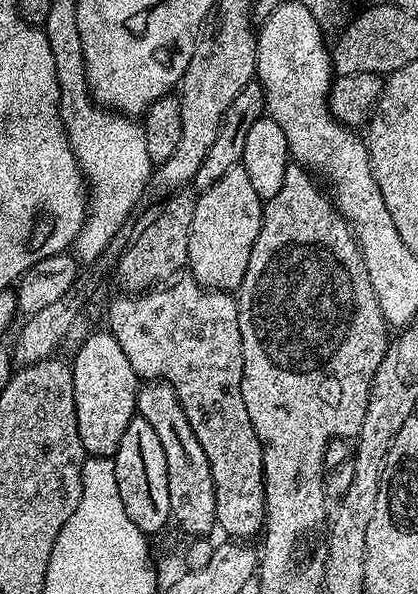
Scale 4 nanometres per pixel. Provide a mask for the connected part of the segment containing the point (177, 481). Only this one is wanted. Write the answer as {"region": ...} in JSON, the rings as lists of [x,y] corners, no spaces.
{"region":[[[162,380],[141,384],[136,390],[136,411],[138,416],[146,419],[146,423],[150,423],[150,427],[154,427],[158,440],[162,443],[162,451],[166,451],[171,520],[177,521],[189,533],[189,538],[211,534],[211,529],[215,530],[217,524],[210,463],[206,459],[206,451],[202,451],[202,443],[198,443],[198,435],[194,435],[194,430],[190,428],[186,411],[182,411],[182,403],[178,403],[174,387]]]}

